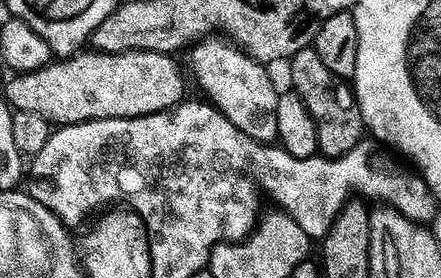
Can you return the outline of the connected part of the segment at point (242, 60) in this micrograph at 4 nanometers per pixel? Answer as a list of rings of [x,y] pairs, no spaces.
[[[207,37],[192,50],[194,71],[201,89],[212,105],[219,108],[228,120],[253,142],[273,144],[278,138],[278,103],[280,91],[268,73],[269,68],[249,56],[229,40]]]

